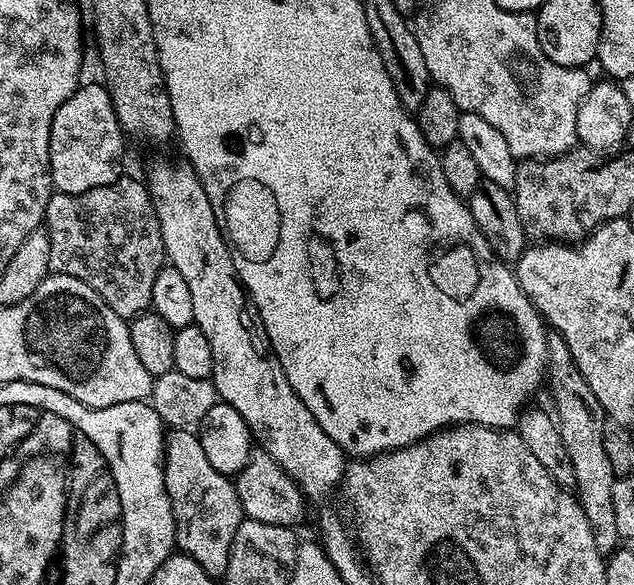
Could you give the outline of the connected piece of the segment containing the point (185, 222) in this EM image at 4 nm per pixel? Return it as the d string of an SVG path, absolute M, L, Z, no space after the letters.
M178 159L153 161L151 169L145 175L145 183L159 219L166 263L176 268L181 278L185 278L185 282L189 282L189 295L193 297L194 324L201 330L201 334L205 334L205 338L209 338L209 350L213 350L210 381L215 386L215 395L222 403L231 404L233 410L237 410L237 414L245 418L258 447L269 453L296 480L308 499L323 500L334 488L336 491L343 479L345 454L339 449L337 442L333 442L333 438L329 438L329 434L325 434L325 430L317 426L317 418L309 414L309 406L305 406L305 402L297 398L293 386L289 386L289 378L285 378L285 370L281 370L281 362L271 348L259 311L247 295L247 289L239 281L231 257L231 246L219 229L215 211L205 194L205 186L201 186L195 168L186 159Z

